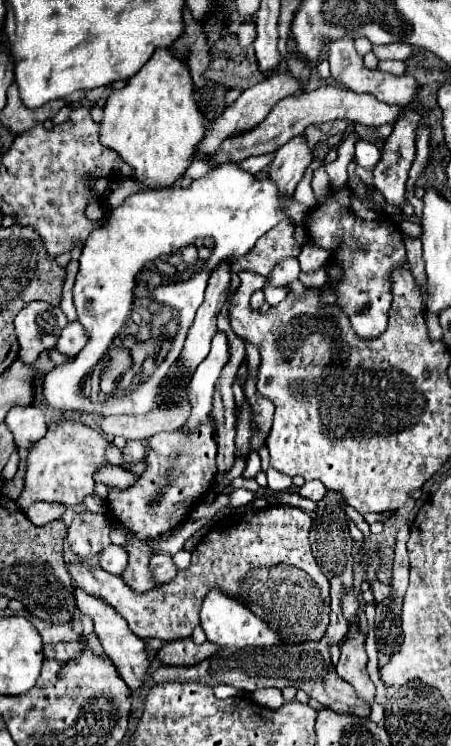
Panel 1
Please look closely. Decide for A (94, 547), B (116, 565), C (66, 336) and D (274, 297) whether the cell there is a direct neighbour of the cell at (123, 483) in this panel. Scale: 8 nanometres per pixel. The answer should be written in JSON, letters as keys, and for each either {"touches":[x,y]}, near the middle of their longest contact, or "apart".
{"A":"apart","B":"apart","C":"apart","D":"apart"}

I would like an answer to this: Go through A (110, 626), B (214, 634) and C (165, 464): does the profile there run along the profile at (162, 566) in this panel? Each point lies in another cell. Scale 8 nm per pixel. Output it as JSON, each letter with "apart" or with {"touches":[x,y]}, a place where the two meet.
{"A":"apart","B":"apart","C":{"touches":[149,570]}}

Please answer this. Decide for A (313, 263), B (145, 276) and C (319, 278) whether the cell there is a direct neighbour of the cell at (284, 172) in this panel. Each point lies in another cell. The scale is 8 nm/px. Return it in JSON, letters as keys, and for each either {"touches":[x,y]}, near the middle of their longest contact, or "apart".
{"A":"apart","B":{"touches":[277,191]},"C":"apart"}

